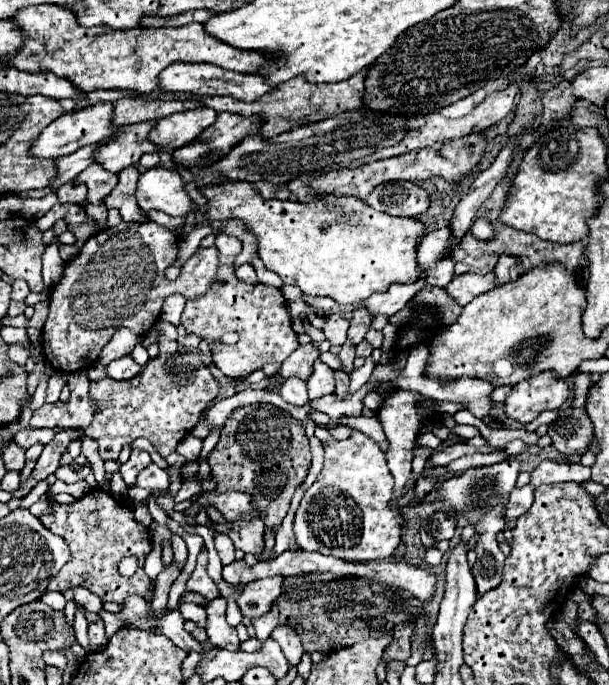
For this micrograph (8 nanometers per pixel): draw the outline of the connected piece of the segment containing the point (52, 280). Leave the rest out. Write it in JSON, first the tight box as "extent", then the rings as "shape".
{"extent":[42,241,64,289],"shape":[[[56,241],[46,247],[46,253],[42,255],[42,263],[44,263],[44,267],[42,267],[44,285],[46,285],[48,289],[52,289],[54,285],[58,285],[58,281],[60,281],[60,277],[62,277],[62,269],[64,269],[64,261],[62,261],[60,255],[58,255],[58,245],[56,245]]]}

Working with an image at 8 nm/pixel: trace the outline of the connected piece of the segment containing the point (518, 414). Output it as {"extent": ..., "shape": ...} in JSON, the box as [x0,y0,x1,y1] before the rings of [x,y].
{"extent":[504,371,570,425],"shape":[[[546,371],[514,385],[514,391],[504,403],[504,409],[508,417],[526,425],[534,421],[542,411],[560,409],[568,401],[568,395],[570,387],[566,379]]]}

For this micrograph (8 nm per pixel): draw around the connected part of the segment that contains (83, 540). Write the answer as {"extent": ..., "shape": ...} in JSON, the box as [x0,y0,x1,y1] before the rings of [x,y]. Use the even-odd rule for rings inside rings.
{"extent":[40,489,154,605],"shape":[[[100,489],[91,490],[76,503],[56,505],[52,513],[40,515],[40,521],[52,533],[64,537],[72,553],[72,561],[68,561],[64,565],[64,571],[60,571],[58,577],[50,581],[48,591],[64,593],[72,585],[84,585],[102,601],[112,601],[118,605],[124,605],[128,595],[140,595],[144,599],[154,595],[154,581],[142,569],[144,559],[152,549],[150,533],[144,525],[134,521],[131,507],[116,501],[114,495]],[[128,555],[134,555],[138,559],[138,569],[130,579],[118,573],[120,559]]]}

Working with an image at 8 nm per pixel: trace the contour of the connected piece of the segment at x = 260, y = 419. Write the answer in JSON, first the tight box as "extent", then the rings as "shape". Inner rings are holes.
{"extent":[206,403,310,533],"shape":[[[254,403],[232,411],[220,433],[220,441],[210,451],[206,461],[210,465],[210,477],[216,483],[212,493],[226,493],[228,489],[250,493],[250,497],[254,497],[254,509],[258,509],[258,517],[266,521],[264,533],[268,533],[280,527],[282,519],[288,513],[294,491],[302,485],[310,469],[310,447],[308,447],[308,437],[304,435],[304,425],[300,421],[296,421],[292,415],[270,403]]]}

